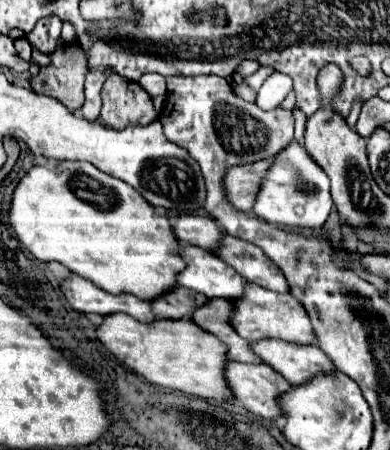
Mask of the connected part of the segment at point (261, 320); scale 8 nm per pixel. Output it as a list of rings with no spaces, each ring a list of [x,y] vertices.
[[[245,282],[245,296],[241,300],[231,300],[231,324],[235,332],[249,342],[261,338],[281,338],[297,344],[315,344],[315,334],[309,316],[289,292],[269,292],[251,282]]]

